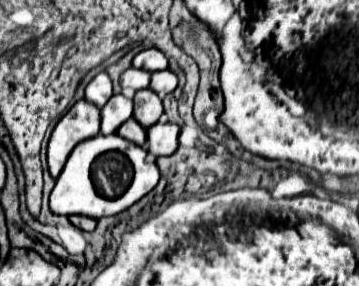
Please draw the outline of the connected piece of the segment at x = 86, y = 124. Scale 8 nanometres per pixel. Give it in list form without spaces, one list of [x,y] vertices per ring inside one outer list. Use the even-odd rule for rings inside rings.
[[[78,100],[56,124],[50,142],[48,142],[48,166],[50,174],[58,178],[62,172],[68,154],[74,150],[74,146],[82,140],[88,140],[100,132],[100,108]]]

